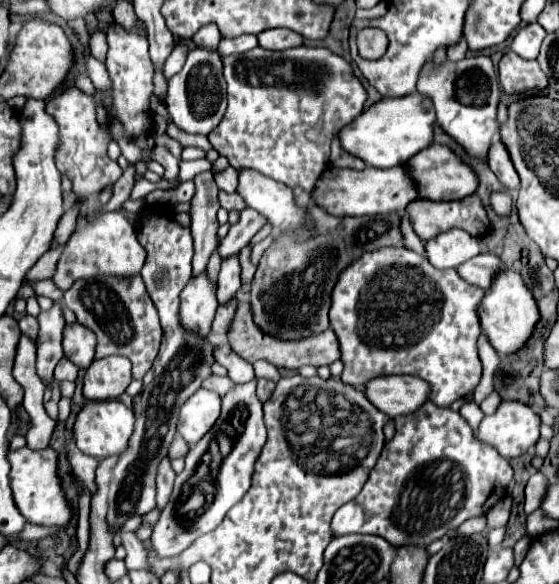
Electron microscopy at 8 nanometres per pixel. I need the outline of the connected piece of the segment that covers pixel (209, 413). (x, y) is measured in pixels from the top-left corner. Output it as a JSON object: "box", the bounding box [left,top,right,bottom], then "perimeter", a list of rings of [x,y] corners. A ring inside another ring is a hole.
{"box":[177,389,221,447],"perimeter":[[[199,389],[181,407],[177,431],[193,447],[213,427],[219,415],[221,415],[221,397],[213,391]]]}

